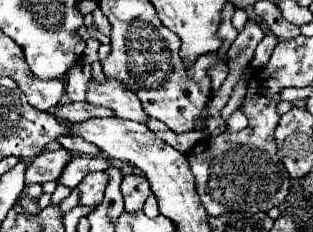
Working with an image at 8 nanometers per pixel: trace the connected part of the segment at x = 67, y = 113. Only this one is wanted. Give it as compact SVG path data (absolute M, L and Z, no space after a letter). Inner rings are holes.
M69 103L63 107L53 107L49 109L51 115L59 115L71 123L83 123L87 119L95 119L95 117L113 117L113 111L109 111L107 107L95 107L89 103Z

